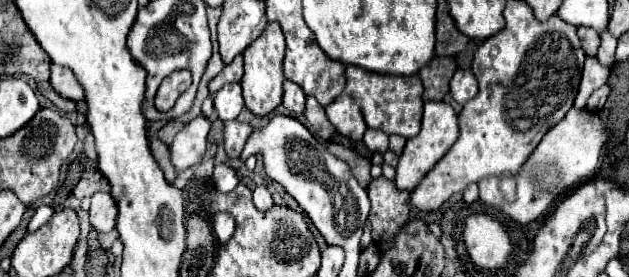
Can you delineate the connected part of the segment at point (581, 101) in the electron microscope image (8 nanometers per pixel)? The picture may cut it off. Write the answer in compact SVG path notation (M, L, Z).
M586 57L584 71L582 71L582 81L580 81L580 89L578 89L574 107L576 107L576 109L586 109L588 97L590 97L598 87L602 87L602 85L608 81L608 77L610 77L610 69L608 69L608 67L598 65L598 59L596 59L596 57Z

